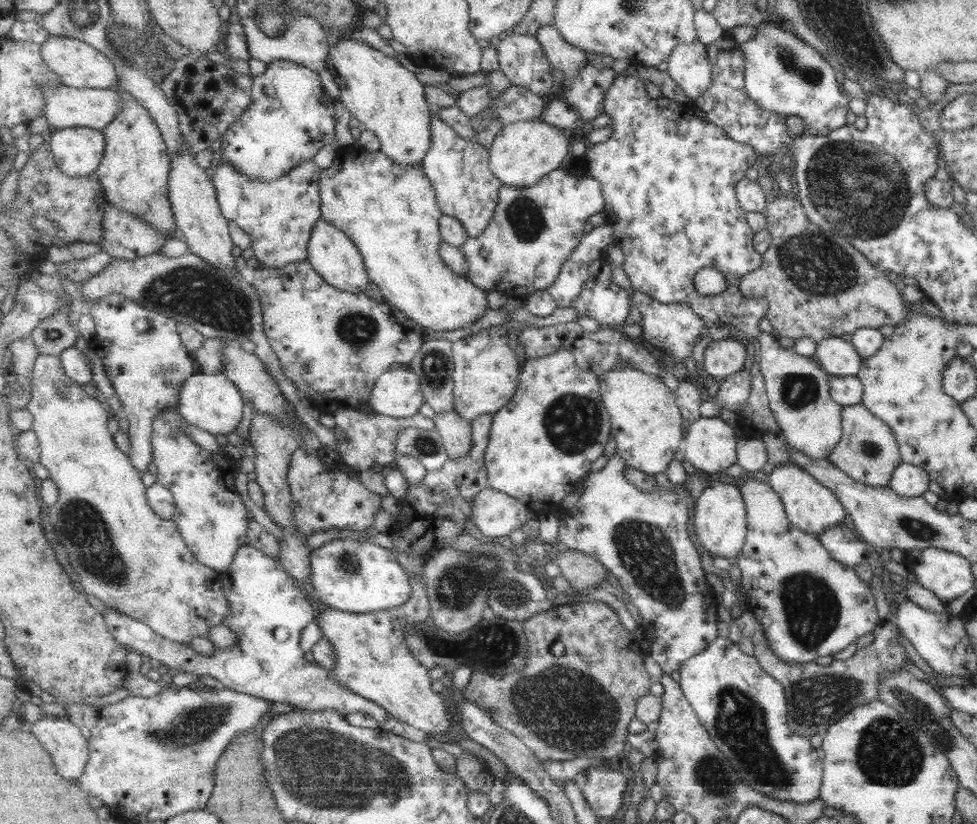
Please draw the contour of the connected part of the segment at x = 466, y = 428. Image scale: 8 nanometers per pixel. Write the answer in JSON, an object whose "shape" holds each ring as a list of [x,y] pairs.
{"shape":[[[454,411],[436,413],[434,417],[449,454],[454,460],[464,460],[474,450],[473,422]]]}

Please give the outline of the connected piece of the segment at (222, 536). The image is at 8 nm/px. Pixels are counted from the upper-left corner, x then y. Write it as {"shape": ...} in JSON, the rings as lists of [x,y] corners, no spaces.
{"shape":[[[162,413],[156,416],[154,430],[154,464],[157,466],[157,481],[174,492],[178,505],[178,512],[173,519],[178,523],[182,536],[198,559],[216,571],[225,573],[233,566],[238,551],[247,544],[249,536],[248,510],[236,486],[236,474],[240,472],[239,461],[230,457],[223,449],[213,451],[205,449],[185,432],[174,428]]]}

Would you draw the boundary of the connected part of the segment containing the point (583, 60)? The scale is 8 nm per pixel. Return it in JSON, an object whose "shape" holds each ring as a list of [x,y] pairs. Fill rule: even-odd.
{"shape":[[[556,24],[544,26],[537,37],[544,45],[553,66],[562,70],[567,80],[580,78],[582,70],[586,70],[589,64],[586,51],[570,44]]]}

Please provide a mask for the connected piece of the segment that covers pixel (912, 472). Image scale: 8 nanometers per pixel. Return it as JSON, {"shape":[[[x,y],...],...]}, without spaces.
{"shape":[[[902,462],[892,473],[888,486],[900,496],[922,496],[930,486],[930,475],[918,465]]]}

